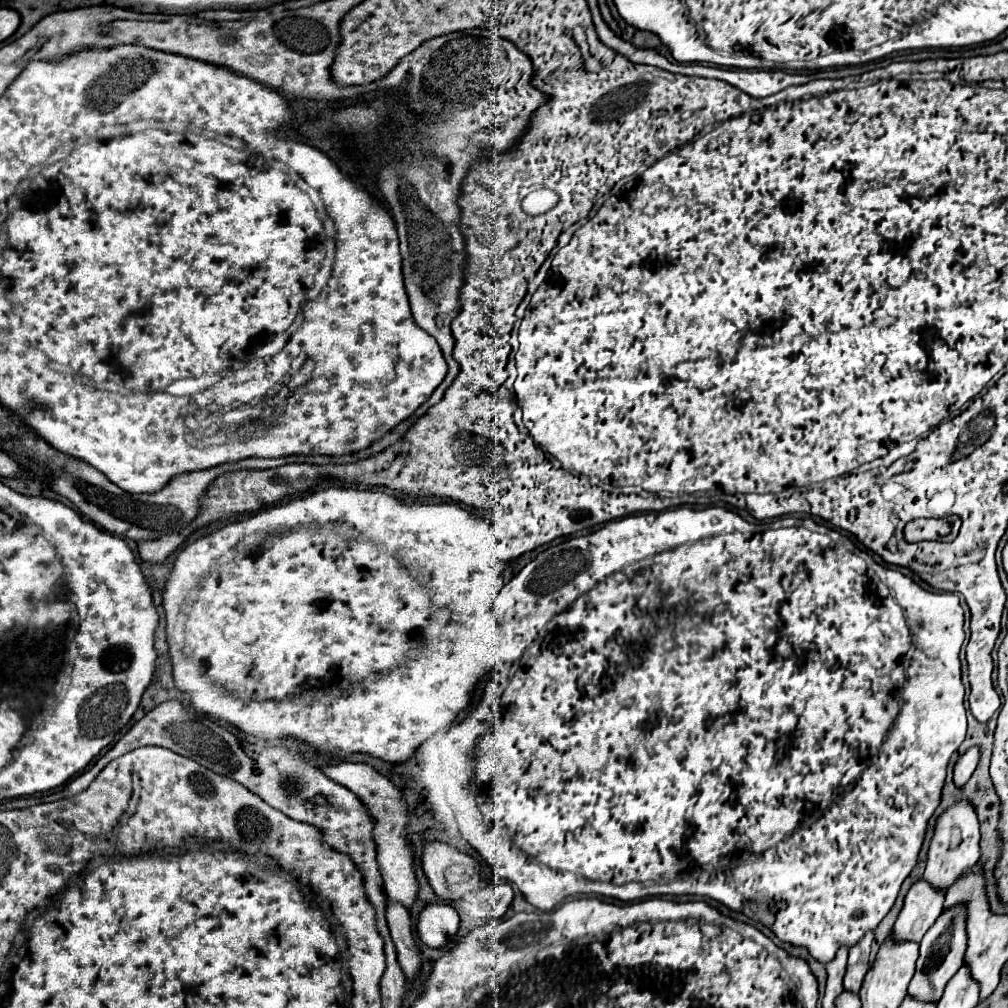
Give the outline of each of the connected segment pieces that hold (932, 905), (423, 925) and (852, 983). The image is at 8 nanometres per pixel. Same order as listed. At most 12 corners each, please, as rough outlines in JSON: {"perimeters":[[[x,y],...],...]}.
{"perimeters":[[[911,886],[893,926],[895,942],[921,942],[945,896]],[[427,904],[419,938],[445,948],[457,936],[459,914],[447,904]],[[873,932],[849,950],[845,990],[857,994],[869,966]]]}

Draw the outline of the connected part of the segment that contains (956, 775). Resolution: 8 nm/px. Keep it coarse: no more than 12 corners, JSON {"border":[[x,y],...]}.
{"border":[[971,746],[955,762],[953,782],[963,788],[981,758],[979,746]]}

